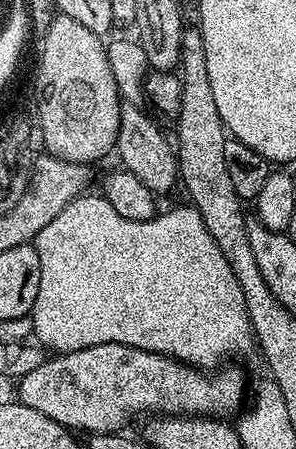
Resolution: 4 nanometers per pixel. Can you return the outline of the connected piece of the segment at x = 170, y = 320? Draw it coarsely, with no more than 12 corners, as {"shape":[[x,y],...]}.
{"shape":[[86,192],[35,239],[46,351],[209,372],[254,349],[191,204]]}

